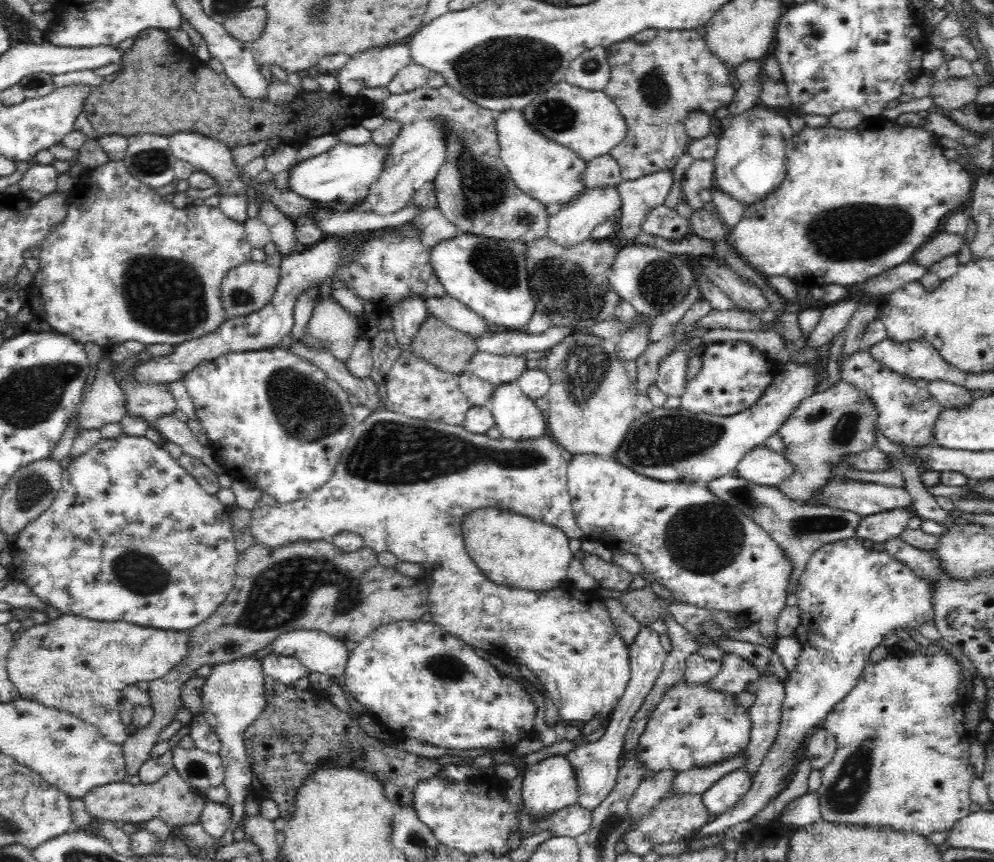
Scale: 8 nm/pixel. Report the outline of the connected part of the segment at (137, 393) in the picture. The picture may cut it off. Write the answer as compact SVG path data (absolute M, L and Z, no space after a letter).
M122 384L126 394L128 413L139 416L150 425L154 425L158 416L172 414L176 409L173 396L166 390L165 384Z

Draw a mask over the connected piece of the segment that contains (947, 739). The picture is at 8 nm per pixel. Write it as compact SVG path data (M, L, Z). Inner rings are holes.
M926 646L914 654L910 654L904 649L895 649L888 653L883 660L869 662L865 666L858 684L826 714L826 718L823 718L821 722L821 726L832 733L836 741L832 762L821 768L823 772L822 783L816 791L824 820L844 824L867 824L878 828L903 830L904 832L919 832L927 837L932 832L949 832L961 818L971 813L970 805L972 802L969 797L969 788L975 771L970 763L970 749L968 748L970 744L966 728L964 728L964 702L958 693L958 684L960 684L960 663L948 650L939 646Z

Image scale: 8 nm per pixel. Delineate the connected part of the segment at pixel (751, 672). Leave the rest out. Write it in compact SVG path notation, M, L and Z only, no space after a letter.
M724 652L720 659L718 674L709 680L707 685L722 692L738 694L745 690L748 682L758 682L759 676L759 670L751 662L747 662L739 654Z

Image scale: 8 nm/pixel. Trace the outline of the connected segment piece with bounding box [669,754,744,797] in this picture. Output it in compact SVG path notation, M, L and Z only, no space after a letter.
M744 754L724 759L717 765L681 772L673 778L669 794L676 795L676 797L701 795L716 780L740 768L742 764L744 764Z

